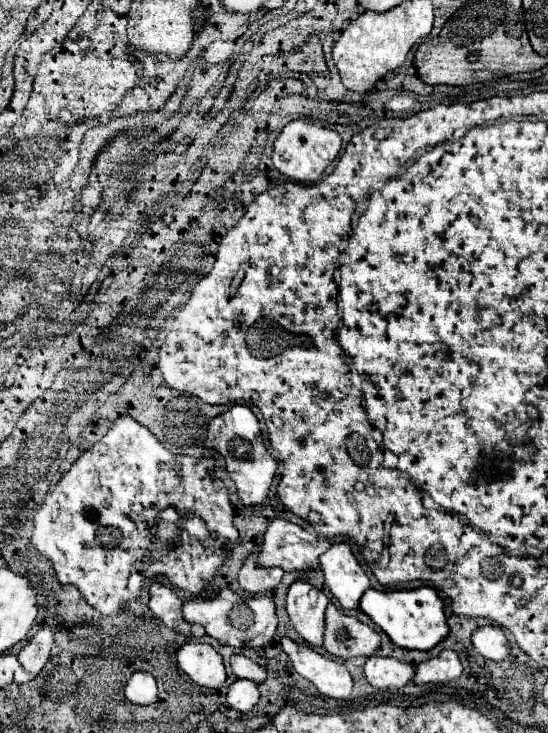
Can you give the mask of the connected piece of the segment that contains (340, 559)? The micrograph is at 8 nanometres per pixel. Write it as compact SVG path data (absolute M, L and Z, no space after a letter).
M344 541L332 545L324 555L320 555L320 567L326 587L340 605L344 609L356 609L362 593L370 587L370 581L350 551L350 545Z

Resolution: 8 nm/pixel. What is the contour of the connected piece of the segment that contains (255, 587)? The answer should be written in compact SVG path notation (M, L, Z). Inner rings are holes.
M246 559L244 565L240 567L240 573L238 573L238 583L244 591L250 591L250 593L264 593L264 591L272 591L280 579L282 579L284 571L278 569L278 567L260 567L256 565L256 561L252 559Z

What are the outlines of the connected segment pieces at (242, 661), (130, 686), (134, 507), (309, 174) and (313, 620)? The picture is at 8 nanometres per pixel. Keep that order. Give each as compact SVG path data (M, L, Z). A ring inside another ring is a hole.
M234 653L230 657L230 667L232 667L236 677L250 679L250 681L256 681L256 683L264 681L264 677L266 677L266 671L260 665L256 665L252 659L242 655L242 653Z
M134 671L124 687L124 693L126 693L126 699L136 705L150 705L150 703L156 703L158 699L156 681L146 671Z
M128 415L118 417L108 433L74 461L56 489L38 507L32 545L44 557L52 559L58 581L62 585L76 585L84 599L102 615L120 615L122 607L136 601L140 589L150 585L150 577L158 575L164 575L178 589L200 595L214 579L214 571L202 569L202 562L206 561L206 565L224 563L224 543L238 539L238 531L232 525L234 511L228 489L212 481L208 467L210 463L206 459L172 455L158 443L150 429ZM164 493L174 497L174 503L180 505L180 513L200 515L208 523L208 531L214 539L206 545L180 529L178 539L164 545L166 555L160 555L160 563L150 563L146 557L148 549L154 545L154 537L144 521L134 521L132 517L156 505L158 497ZM188 562L193 566L190 571L168 571L162 567L178 567L178 563Z
M290 121L282 133L278 135L278 139L274 141L274 153L272 153L272 161L274 167L294 179L294 181L302 181L302 183L314 183L320 179L320 175L324 173L324 169L336 159L336 155L342 149L342 137L326 127L314 125L314 123L304 123L304 121Z
M294 581L286 595L286 613L302 639L320 647L324 635L324 611L328 597L306 581Z

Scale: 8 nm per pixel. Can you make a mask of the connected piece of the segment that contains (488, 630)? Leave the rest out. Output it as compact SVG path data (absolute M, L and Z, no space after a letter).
M494 625L478 627L472 633L472 643L480 655L484 655L486 659L492 659L492 661L502 661L510 653L504 631L500 627L494 627Z

